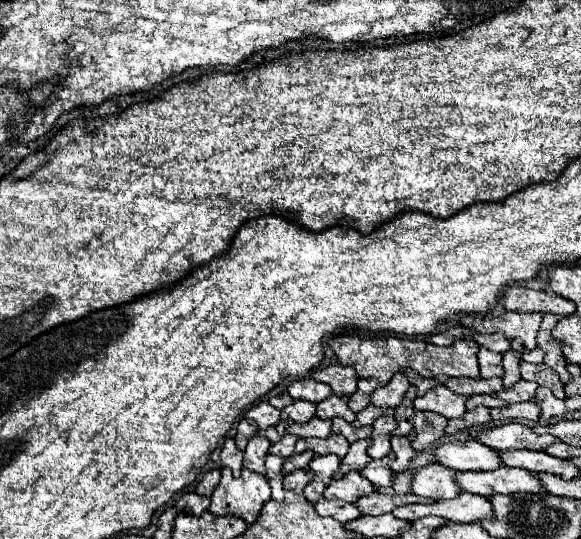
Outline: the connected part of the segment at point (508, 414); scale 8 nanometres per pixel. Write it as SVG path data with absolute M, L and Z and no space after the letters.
M519 402L519 404L509 404L499 410L491 410L491 416L495 422L505 422L505 420L529 420L535 422L539 420L541 408L535 402Z

